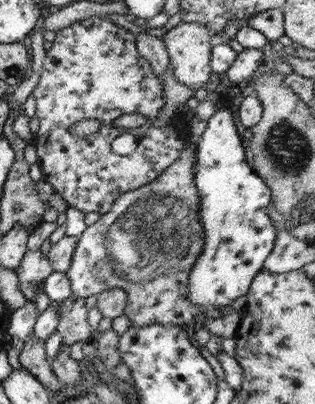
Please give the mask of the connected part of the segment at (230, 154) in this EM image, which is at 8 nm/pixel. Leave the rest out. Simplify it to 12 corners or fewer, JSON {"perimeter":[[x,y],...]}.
{"perimeter":[[230,108],[196,142],[203,249],[188,298],[211,317],[274,244],[269,186]]}

